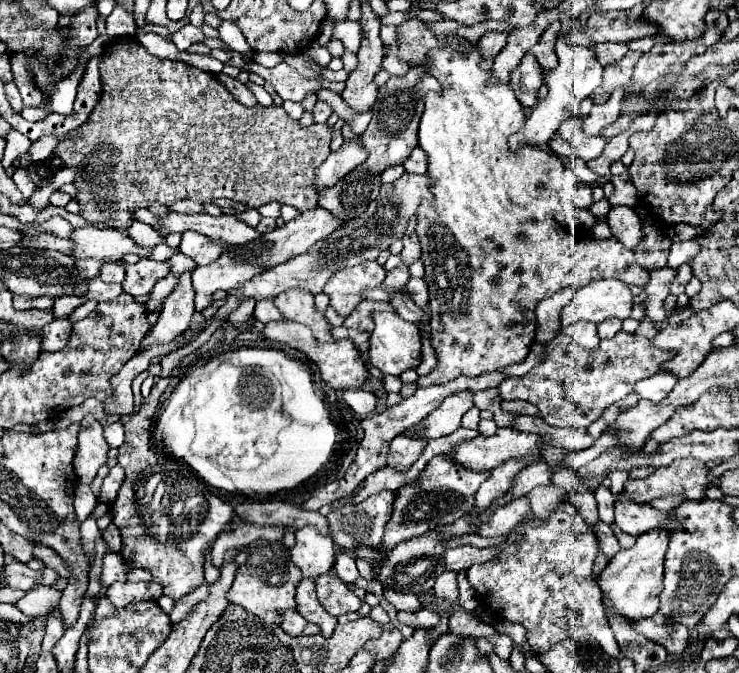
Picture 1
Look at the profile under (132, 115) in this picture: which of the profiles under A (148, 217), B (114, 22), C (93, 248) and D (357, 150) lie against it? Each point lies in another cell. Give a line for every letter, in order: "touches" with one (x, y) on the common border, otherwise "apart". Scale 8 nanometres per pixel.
A: touches (136, 210)
B: touches (123, 38)
C: touches (107, 228)
D: touches (315, 173)

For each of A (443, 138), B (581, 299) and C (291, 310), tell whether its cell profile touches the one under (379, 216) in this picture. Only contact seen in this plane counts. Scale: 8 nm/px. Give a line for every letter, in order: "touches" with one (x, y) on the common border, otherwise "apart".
A: touches (430, 192)
B: apart
C: touches (297, 289)

